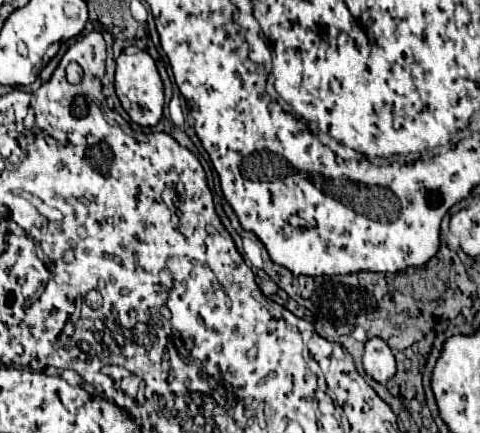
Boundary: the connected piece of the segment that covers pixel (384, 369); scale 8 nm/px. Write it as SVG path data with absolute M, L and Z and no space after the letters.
M371 338L365 344L363 366L365 366L365 372L373 376L379 384L387 384L397 372L395 356L387 346L387 342L383 342L381 338Z

